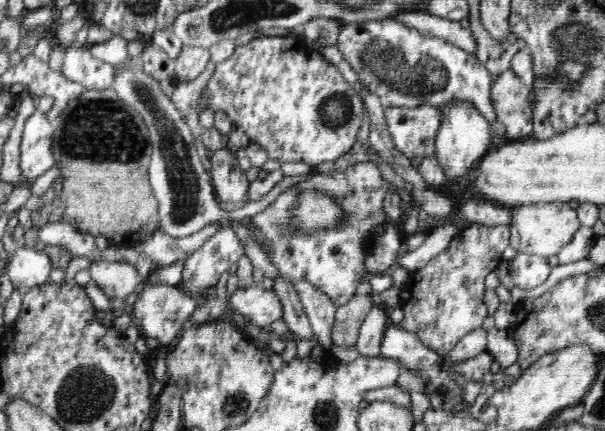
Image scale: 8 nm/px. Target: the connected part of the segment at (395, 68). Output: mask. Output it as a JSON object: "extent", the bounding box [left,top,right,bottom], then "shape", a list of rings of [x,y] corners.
{"extent":[337,18,497,124],"shape":[[[385,18],[383,22],[367,21],[349,25],[342,24],[337,49],[341,51],[343,58],[348,60],[363,86],[377,97],[384,109],[417,108],[422,107],[423,104],[443,106],[445,102],[449,102],[453,98],[460,98],[460,100],[474,102],[479,113],[483,114],[490,124],[497,120],[493,107],[489,103],[492,73],[475,54],[459,49],[451,45],[451,42],[443,41],[443,38],[429,38],[415,28],[408,28],[396,20]]]}

